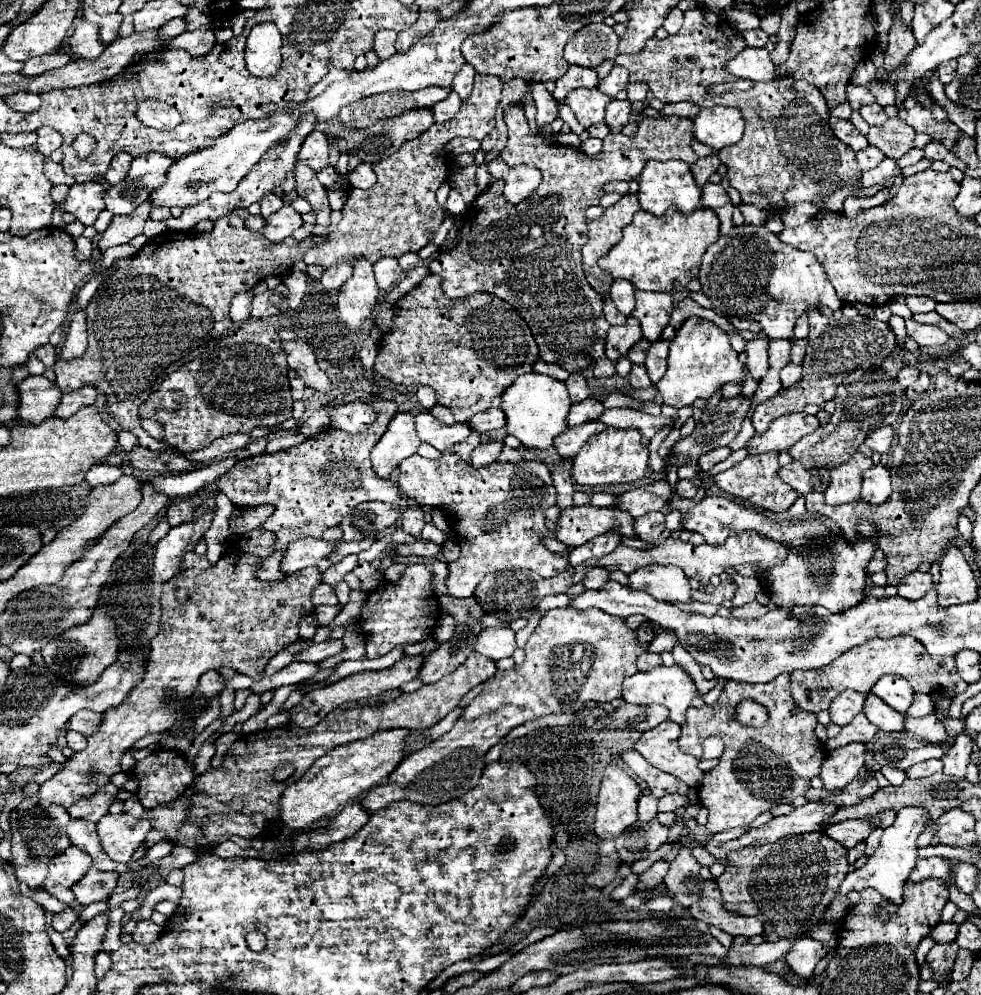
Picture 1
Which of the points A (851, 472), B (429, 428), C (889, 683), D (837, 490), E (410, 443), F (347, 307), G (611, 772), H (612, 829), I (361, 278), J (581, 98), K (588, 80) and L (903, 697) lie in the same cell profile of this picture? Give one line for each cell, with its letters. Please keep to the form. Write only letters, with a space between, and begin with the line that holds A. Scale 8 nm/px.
A D
B
C L
E
F I
G H
J
K

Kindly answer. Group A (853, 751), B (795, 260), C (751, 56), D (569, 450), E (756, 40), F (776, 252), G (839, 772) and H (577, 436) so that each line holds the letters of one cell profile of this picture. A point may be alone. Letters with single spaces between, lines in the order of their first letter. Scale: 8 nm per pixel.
A G
B F
C
D H
E

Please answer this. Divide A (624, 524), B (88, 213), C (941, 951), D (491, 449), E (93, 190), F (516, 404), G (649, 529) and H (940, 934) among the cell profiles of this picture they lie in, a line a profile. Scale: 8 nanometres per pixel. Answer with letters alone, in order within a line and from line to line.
A
B E
C
D
F
G
H

